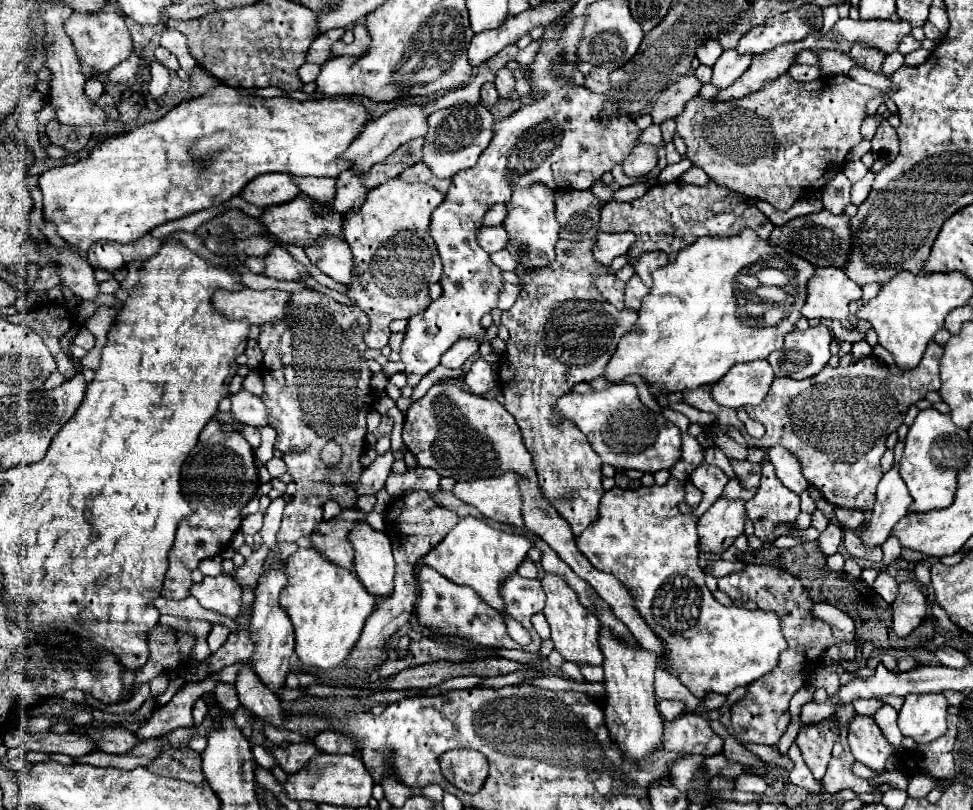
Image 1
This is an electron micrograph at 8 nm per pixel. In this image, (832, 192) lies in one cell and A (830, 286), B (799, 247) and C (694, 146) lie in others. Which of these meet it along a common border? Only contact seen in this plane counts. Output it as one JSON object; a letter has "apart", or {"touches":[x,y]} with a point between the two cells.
{"A":"apart","B":{"touches":[831,211]},"C":{"touches":[829,180]}}

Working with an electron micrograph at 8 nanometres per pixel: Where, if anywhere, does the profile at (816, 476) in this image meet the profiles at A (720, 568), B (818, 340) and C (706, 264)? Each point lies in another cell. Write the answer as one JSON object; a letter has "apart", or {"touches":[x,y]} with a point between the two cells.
{"A":"apart","B":{"touches":[796,379]},"C":{"touches":[696,387]}}

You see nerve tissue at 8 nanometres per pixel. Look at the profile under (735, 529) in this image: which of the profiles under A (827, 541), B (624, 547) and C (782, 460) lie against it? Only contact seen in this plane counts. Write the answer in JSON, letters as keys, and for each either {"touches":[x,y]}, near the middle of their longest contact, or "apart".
{"A":"apart","B":{"touches":[697,534]},"C":"apart"}

